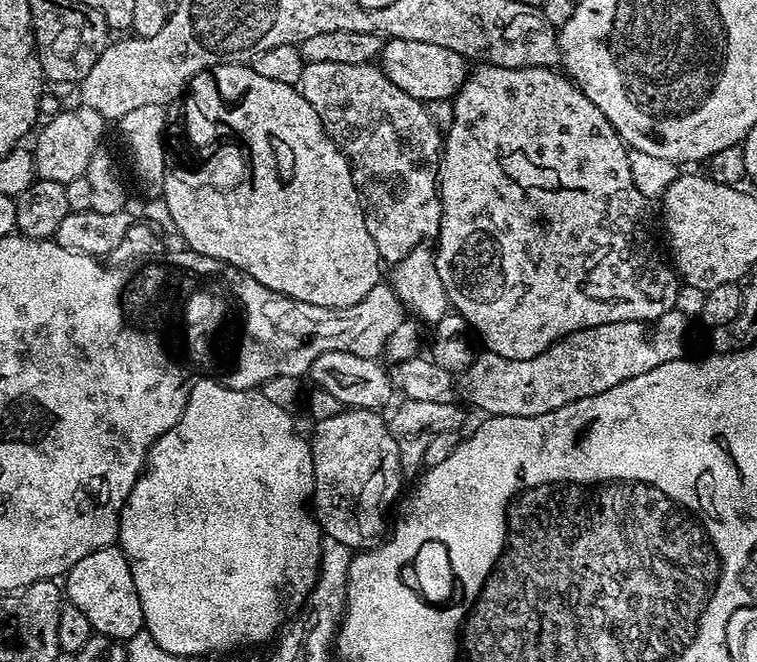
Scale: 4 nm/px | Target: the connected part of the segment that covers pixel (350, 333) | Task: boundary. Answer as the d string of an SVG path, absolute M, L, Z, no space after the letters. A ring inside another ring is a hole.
M239 273L240 300L244 303L244 312L248 321L244 324L244 333L240 336L240 345L236 348L236 380L234 387L247 392L259 389L260 385L270 382L270 378L283 376L303 377L308 368L318 358L318 354L326 354L330 350L342 350L350 354L358 354L358 358L377 359L385 351L390 334L406 319L404 303L392 289L391 283L381 282L362 298L362 302L354 302L354 306L331 308L330 306L314 306L314 302L298 302L286 294L278 294L262 282L254 282L250 274Z

